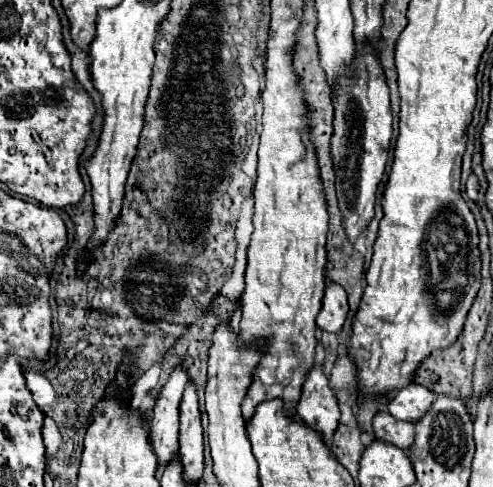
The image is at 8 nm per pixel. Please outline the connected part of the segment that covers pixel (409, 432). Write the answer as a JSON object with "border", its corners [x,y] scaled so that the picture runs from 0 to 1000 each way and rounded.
{"border":[[[769,844],[757,860],[757,881],[761,881],[761,897],[785,910],[797,910],[813,922],[834,918],[838,897],[842,897],[842,873],[826,869],[826,864],[805,864],[793,848],[785,844]]]}

